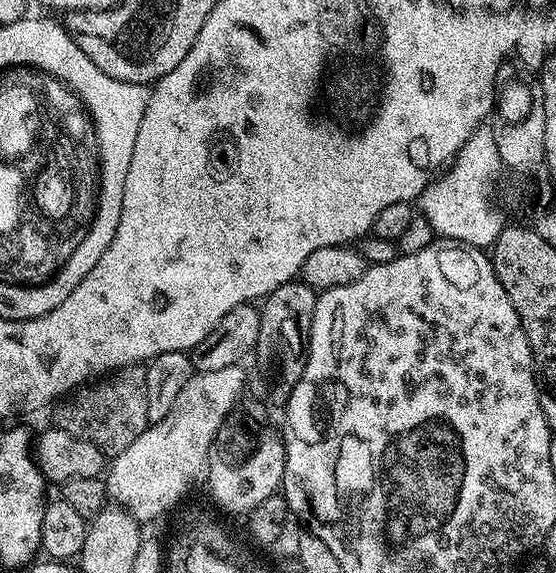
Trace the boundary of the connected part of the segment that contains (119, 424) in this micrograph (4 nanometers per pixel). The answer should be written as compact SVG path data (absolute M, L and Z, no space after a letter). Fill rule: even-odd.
M131 364L117 372L96 378L63 397L54 405L54 427L69 430L73 438L85 438L93 442L108 457L115 457L125 450L147 429L149 398L145 394L146 367L143 364Z

